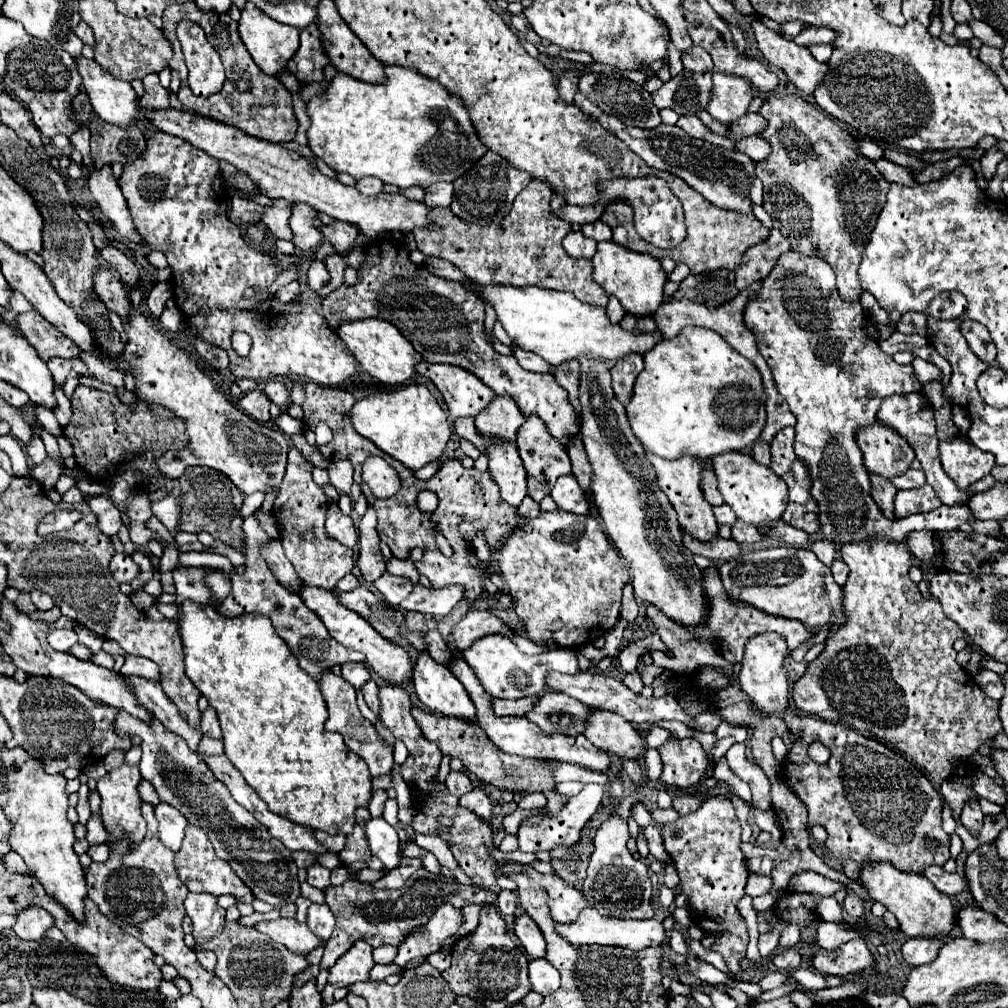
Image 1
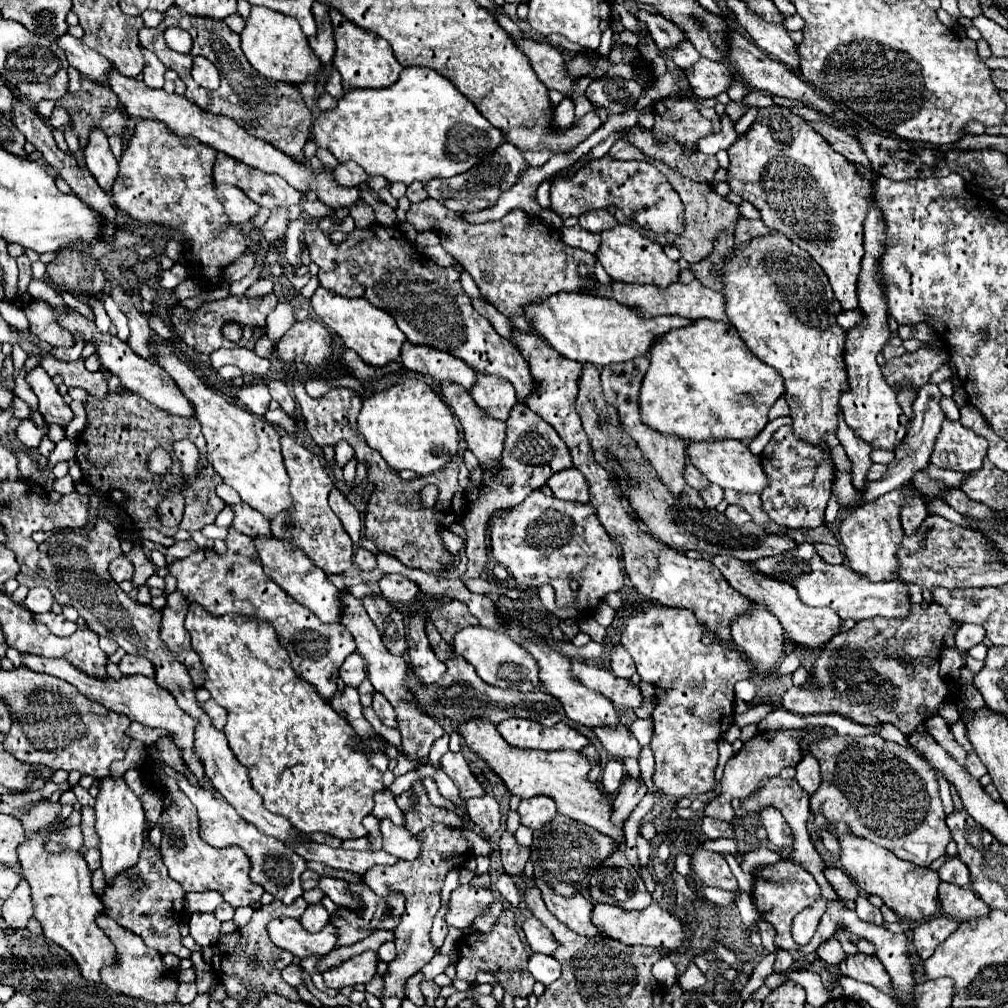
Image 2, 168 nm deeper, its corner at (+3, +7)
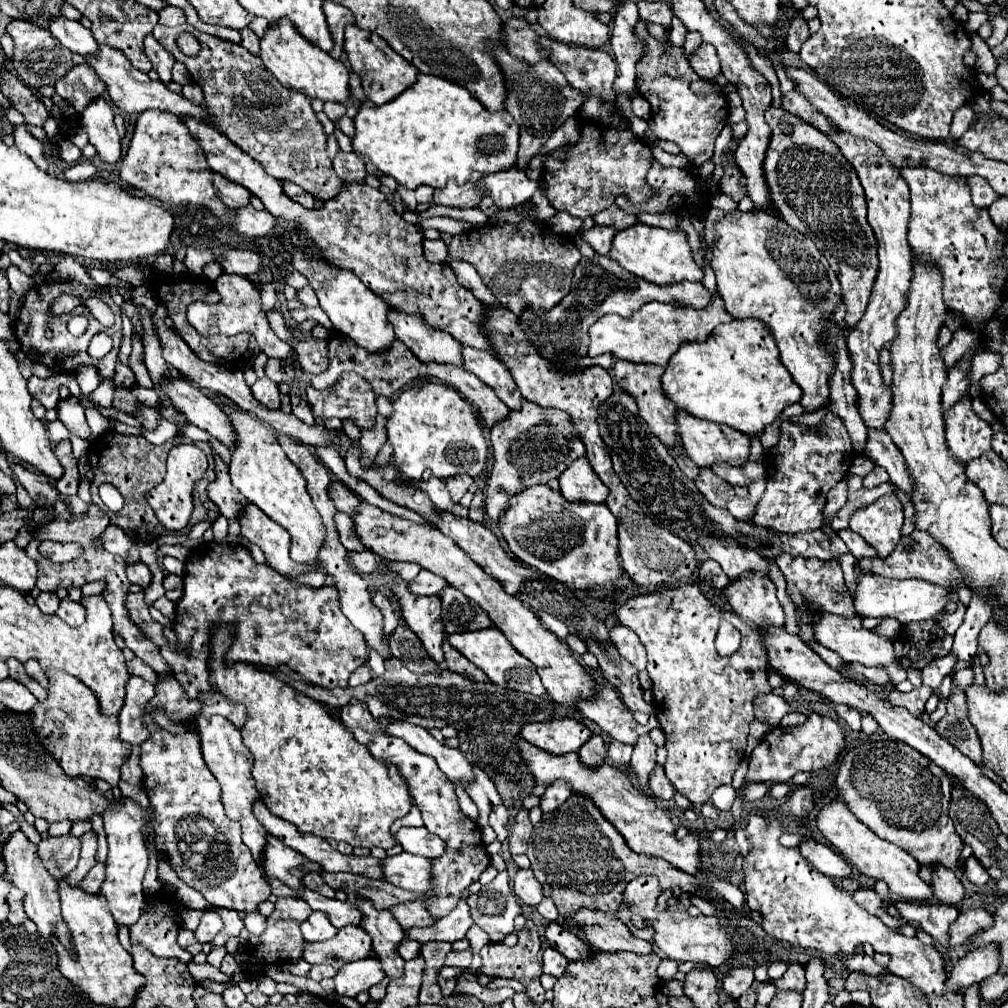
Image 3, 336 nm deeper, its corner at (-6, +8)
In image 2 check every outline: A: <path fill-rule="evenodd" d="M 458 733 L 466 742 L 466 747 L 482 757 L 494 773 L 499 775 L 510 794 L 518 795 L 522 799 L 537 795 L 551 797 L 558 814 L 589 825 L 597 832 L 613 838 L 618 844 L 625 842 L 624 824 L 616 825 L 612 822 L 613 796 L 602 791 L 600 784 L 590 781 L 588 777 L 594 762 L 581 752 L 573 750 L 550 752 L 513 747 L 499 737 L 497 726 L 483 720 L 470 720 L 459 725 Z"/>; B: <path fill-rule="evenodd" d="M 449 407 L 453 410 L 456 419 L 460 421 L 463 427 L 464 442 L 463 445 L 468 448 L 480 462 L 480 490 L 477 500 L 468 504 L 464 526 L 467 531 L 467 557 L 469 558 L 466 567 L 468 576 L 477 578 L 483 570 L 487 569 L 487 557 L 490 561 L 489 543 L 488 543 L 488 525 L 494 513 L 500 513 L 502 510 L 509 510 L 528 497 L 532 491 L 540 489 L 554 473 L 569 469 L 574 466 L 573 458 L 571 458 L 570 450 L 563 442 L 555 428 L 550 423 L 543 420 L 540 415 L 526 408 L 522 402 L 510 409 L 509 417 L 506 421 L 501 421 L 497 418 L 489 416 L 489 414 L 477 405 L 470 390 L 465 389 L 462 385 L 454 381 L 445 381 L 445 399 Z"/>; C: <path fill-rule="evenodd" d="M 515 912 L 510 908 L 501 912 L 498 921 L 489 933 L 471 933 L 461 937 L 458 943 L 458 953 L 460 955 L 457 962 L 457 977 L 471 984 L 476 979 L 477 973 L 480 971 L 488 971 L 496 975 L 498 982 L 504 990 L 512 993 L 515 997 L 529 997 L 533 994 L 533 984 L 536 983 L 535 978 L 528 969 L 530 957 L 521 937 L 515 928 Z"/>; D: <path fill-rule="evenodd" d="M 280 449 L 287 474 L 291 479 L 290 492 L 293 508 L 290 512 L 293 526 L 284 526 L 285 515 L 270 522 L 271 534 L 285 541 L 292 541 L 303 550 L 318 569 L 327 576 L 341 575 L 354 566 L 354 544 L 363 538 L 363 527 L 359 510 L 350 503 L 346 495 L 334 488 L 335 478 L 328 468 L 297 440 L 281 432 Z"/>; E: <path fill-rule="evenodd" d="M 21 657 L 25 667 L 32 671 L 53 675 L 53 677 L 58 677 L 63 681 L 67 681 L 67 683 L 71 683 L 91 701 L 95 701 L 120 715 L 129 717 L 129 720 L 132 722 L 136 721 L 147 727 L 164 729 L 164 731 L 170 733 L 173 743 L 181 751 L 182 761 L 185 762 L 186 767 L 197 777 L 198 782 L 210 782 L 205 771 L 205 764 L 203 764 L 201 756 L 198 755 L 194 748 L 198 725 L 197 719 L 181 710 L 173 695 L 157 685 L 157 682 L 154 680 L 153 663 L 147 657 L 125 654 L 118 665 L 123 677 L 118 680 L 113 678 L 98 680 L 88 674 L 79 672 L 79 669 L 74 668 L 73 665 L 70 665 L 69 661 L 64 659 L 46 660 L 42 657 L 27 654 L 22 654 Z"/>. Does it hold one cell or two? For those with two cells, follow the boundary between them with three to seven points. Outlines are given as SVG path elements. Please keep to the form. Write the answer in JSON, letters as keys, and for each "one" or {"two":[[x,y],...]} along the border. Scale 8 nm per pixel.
{"A":"one","B":{"two":[[506,421],[500,456],[496,461],[480,466]]},"C":"one","D":{"two":[[333,487],[327,495],[328,506],[354,543]]},"E":{"two":[[123,676],[142,675],[153,678]]}}

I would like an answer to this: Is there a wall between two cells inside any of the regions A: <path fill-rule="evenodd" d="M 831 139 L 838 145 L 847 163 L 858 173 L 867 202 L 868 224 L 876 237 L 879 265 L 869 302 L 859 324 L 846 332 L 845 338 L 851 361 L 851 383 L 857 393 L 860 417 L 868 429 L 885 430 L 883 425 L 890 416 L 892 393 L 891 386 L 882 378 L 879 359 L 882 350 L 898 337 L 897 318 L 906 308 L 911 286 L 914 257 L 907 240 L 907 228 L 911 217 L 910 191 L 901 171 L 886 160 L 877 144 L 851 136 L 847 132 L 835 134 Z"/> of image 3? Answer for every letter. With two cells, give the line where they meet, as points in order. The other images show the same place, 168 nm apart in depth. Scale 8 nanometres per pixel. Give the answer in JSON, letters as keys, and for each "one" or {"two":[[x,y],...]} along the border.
{"A":"one"}

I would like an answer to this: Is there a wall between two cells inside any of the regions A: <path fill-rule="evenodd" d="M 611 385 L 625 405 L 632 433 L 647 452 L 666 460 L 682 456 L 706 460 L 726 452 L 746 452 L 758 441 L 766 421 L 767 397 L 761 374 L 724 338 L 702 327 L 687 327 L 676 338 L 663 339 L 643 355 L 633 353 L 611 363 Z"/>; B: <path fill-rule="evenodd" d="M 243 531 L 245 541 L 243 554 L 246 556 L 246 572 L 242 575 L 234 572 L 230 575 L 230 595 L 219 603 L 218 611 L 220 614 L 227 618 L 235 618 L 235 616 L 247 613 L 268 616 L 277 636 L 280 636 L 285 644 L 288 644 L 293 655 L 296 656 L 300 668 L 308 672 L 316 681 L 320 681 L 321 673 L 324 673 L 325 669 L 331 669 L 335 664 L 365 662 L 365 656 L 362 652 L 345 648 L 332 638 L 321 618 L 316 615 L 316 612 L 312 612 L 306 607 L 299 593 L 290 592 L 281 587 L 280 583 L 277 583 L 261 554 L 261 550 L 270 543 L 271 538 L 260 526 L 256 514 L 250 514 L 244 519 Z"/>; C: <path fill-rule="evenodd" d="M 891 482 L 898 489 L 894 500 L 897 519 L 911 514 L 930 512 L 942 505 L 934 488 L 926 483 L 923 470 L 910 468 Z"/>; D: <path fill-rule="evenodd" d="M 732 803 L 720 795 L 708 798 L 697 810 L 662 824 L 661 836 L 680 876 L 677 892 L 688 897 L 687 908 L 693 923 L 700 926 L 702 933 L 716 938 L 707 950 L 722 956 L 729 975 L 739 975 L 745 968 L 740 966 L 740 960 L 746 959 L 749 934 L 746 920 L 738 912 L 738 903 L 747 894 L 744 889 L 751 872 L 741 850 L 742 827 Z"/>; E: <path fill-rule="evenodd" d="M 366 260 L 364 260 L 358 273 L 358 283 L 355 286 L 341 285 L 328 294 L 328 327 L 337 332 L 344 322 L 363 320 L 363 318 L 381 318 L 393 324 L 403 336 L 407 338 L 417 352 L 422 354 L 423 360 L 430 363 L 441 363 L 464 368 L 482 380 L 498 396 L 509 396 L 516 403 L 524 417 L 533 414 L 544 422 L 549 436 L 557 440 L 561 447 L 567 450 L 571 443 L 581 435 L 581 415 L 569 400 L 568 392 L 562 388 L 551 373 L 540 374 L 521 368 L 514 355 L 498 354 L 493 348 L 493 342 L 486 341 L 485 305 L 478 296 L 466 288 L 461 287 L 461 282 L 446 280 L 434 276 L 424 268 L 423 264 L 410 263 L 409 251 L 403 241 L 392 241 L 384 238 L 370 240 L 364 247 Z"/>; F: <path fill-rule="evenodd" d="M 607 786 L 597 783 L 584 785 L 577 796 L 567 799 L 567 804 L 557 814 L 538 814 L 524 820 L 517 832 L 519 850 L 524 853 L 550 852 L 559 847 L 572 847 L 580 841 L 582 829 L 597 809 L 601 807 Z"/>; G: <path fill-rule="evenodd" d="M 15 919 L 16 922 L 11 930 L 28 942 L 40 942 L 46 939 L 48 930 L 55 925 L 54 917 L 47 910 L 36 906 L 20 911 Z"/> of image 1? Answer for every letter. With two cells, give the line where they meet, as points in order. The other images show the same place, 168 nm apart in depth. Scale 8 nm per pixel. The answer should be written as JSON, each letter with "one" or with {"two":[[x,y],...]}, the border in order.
{"A":{"two":[[643,355],[643,367],[635,377],[631,395],[625,405]]},"B":"one","C":{"two":[[925,483],[917,487],[898,489]]},"D":"one","E":"one","F":"one","G":"one"}

